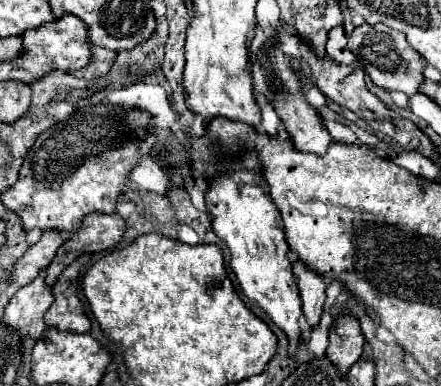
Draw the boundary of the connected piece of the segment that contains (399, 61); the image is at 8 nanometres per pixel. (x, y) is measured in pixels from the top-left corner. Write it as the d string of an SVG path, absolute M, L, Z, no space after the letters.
M367 24L367 28L353 30L353 34L349 36L347 48L355 54L357 62L361 62L363 66L369 64L369 78L375 86L385 90L399 90L407 96L413 96L415 92L419 92L425 78L423 76L425 60L423 56L419 56L419 52L415 52L407 44L407 38L403 36L403 32L395 32L393 28L387 28L383 24L375 24L375 26Z

